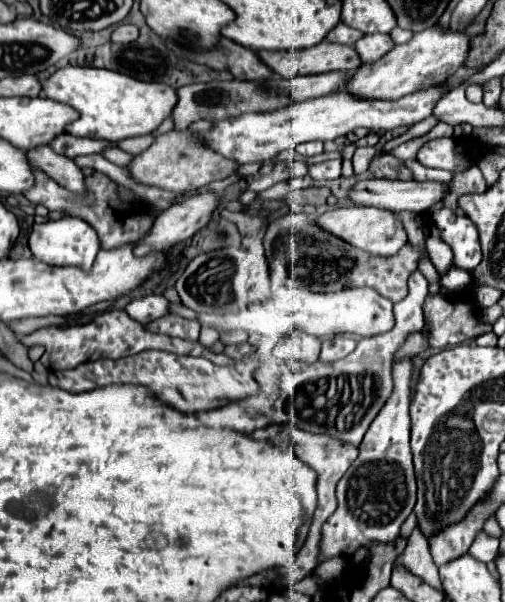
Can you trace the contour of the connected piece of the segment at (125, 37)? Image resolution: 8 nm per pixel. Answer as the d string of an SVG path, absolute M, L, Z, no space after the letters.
M122 23L114 29L112 33L112 41L114 43L132 43L138 37L138 27L130 25L130 23Z

